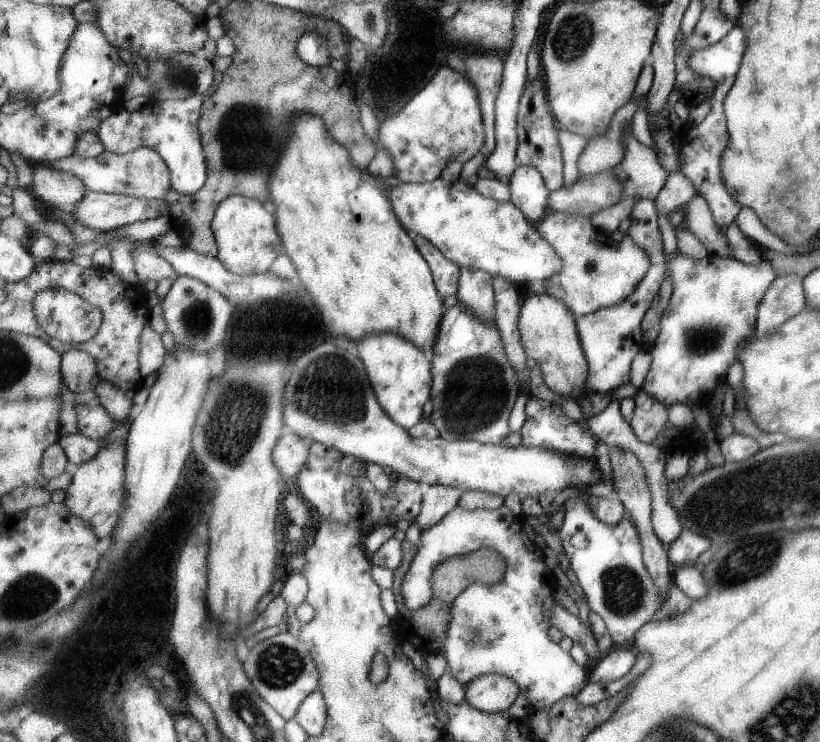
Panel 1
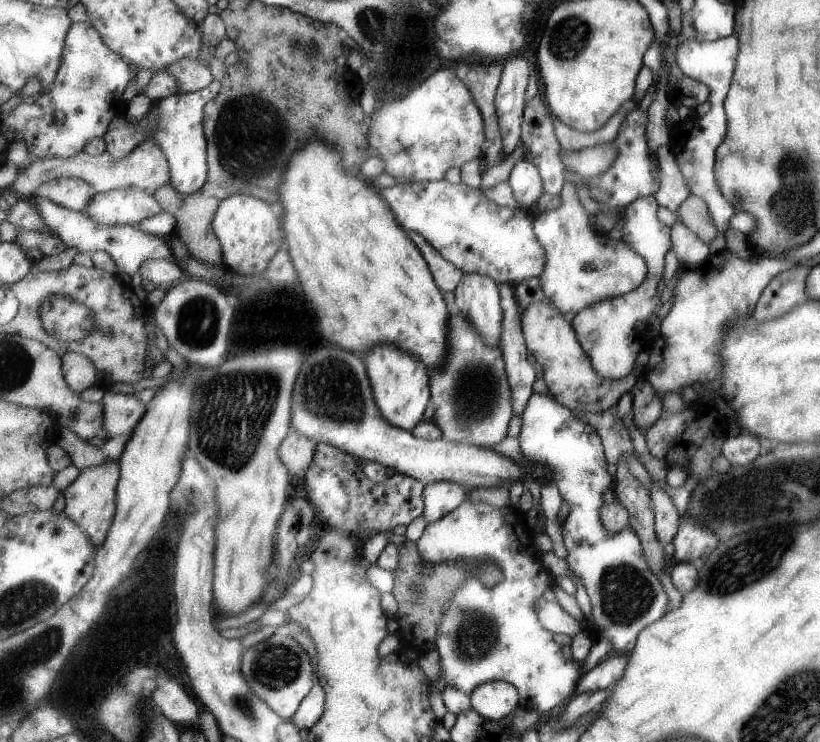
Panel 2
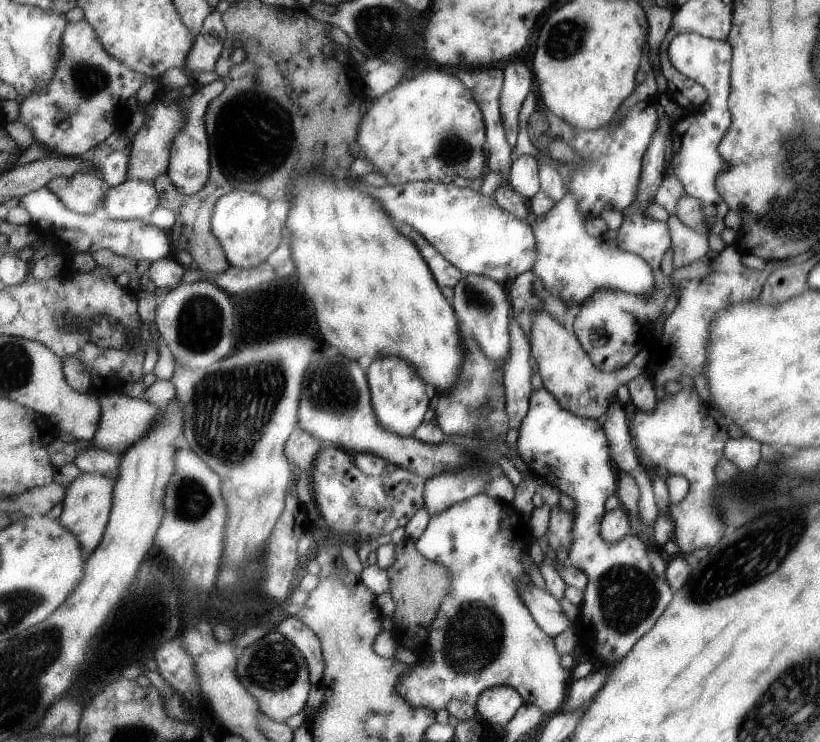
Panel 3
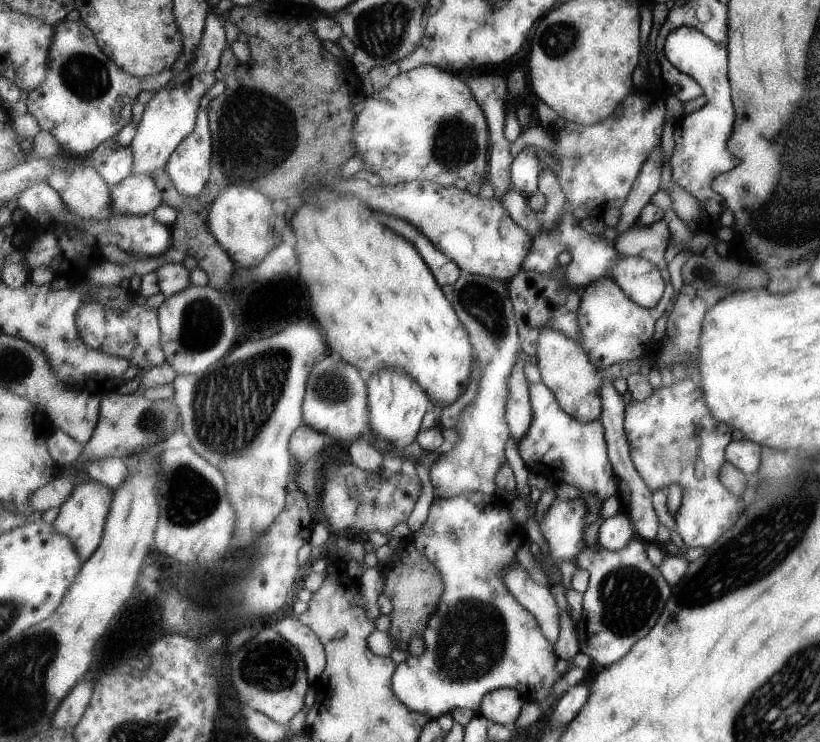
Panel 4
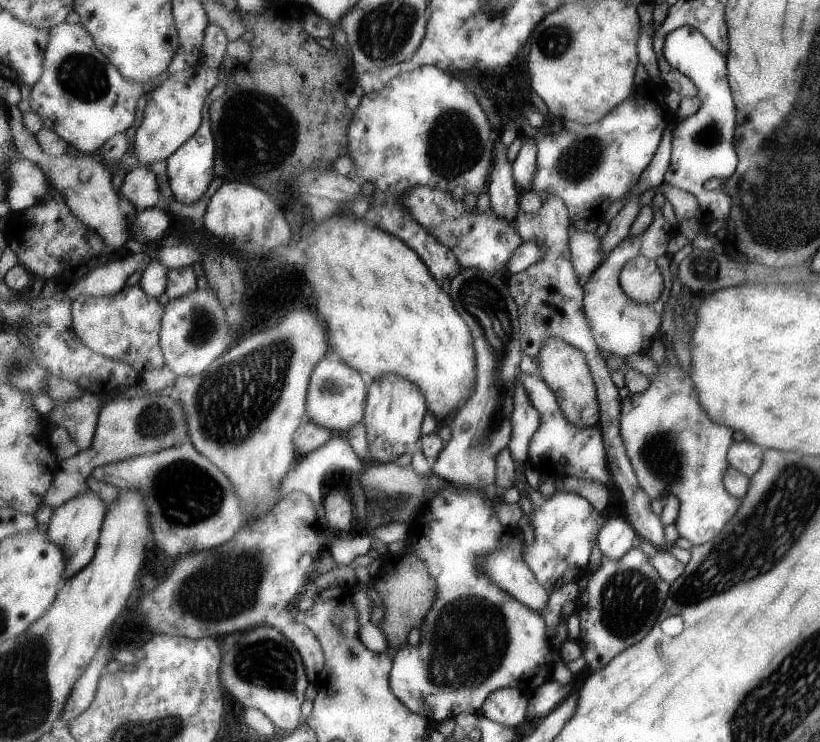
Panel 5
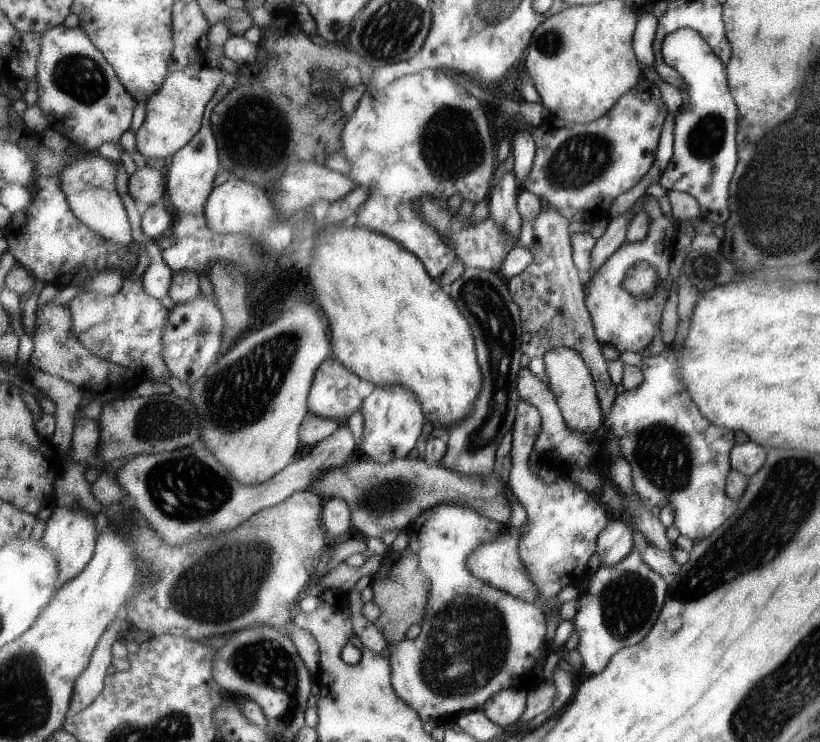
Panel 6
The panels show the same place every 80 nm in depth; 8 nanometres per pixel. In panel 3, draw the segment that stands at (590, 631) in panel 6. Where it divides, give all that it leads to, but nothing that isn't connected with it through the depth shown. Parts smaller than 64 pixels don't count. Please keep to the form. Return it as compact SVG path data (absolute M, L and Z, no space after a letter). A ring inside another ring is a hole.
M546 387L534 390L530 398L530 409L516 443L519 454L523 458L521 463L529 475L541 477L546 483L557 485L565 495L577 501L574 543L568 555L568 563L586 572L586 586L584 602L580 616L582 628L590 628L593 640L585 641L585 646L592 656L611 660L612 664L624 659L642 636L651 630L655 623L662 618L663 613L674 599L674 589L667 579L655 574L649 558L650 548L636 531L627 533L619 542L610 543L602 535L602 514L605 511L607 498L617 495L618 471L611 464L612 454L610 442L602 422L597 419L584 419L563 408L557 397Z

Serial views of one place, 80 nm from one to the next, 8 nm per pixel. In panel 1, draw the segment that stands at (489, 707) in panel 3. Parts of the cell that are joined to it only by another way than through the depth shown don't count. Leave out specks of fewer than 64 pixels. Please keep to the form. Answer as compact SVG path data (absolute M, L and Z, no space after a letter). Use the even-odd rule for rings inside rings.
M483 675L466 684L466 700L490 713L509 710L519 694L522 694L519 683L503 675Z

